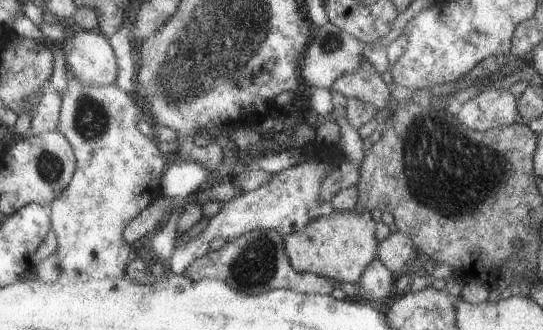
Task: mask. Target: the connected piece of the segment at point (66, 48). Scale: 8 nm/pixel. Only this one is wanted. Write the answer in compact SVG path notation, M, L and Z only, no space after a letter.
M70 29L69 32L67 32L67 38L65 38L63 42L59 42L59 44L51 42L49 38L44 38L43 41L36 41L41 42L41 44L49 50L55 49L59 51L63 56L63 66L67 66L69 74L71 74L77 82L83 82L83 84L89 83L93 84L93 86L107 86L108 84L113 84L115 78L117 78L117 64L115 64L115 58L113 58L113 51L111 50L111 46L109 46L108 38L105 38L105 36L97 30L83 31L74 29L74 31L72 31Z

